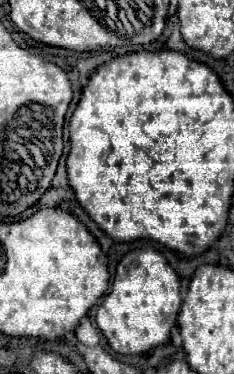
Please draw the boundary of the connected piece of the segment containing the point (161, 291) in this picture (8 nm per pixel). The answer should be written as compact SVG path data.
M142 248L120 260L110 292L98 308L96 322L116 354L148 354L170 340L170 330L176 326L180 304L180 276L160 252Z

